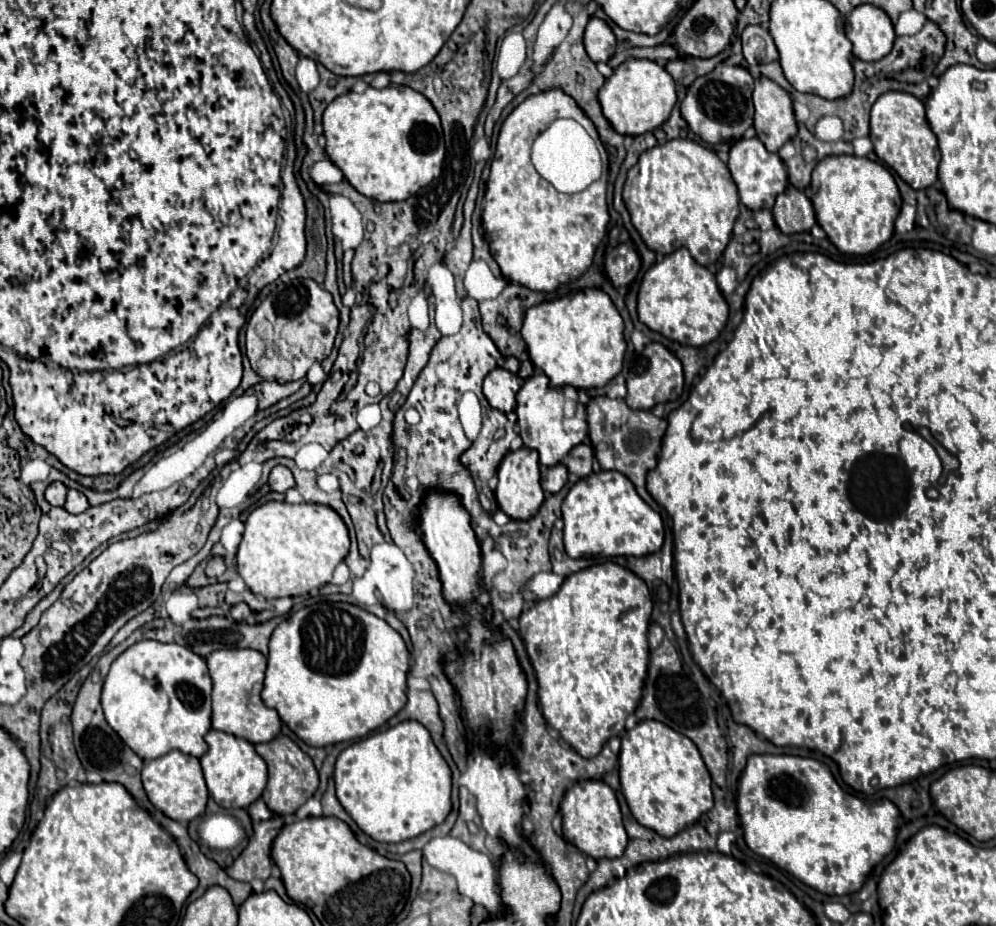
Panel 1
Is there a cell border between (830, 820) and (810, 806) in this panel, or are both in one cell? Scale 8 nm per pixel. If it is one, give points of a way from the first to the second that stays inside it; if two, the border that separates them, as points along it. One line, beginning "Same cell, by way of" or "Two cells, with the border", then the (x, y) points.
Same cell, by way of (824, 812)

